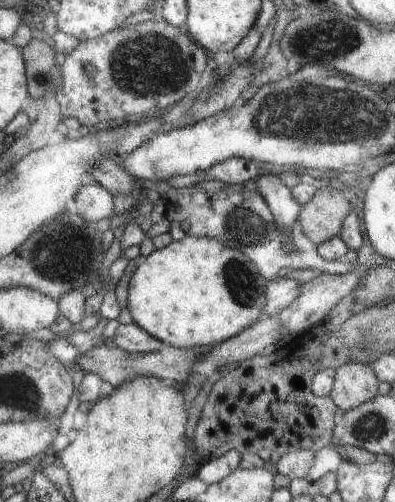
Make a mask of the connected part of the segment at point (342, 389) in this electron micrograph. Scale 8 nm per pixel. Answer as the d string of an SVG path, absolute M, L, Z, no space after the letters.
M345 363L336 368L329 396L341 410L348 411L377 395L378 386L379 380L370 365Z

